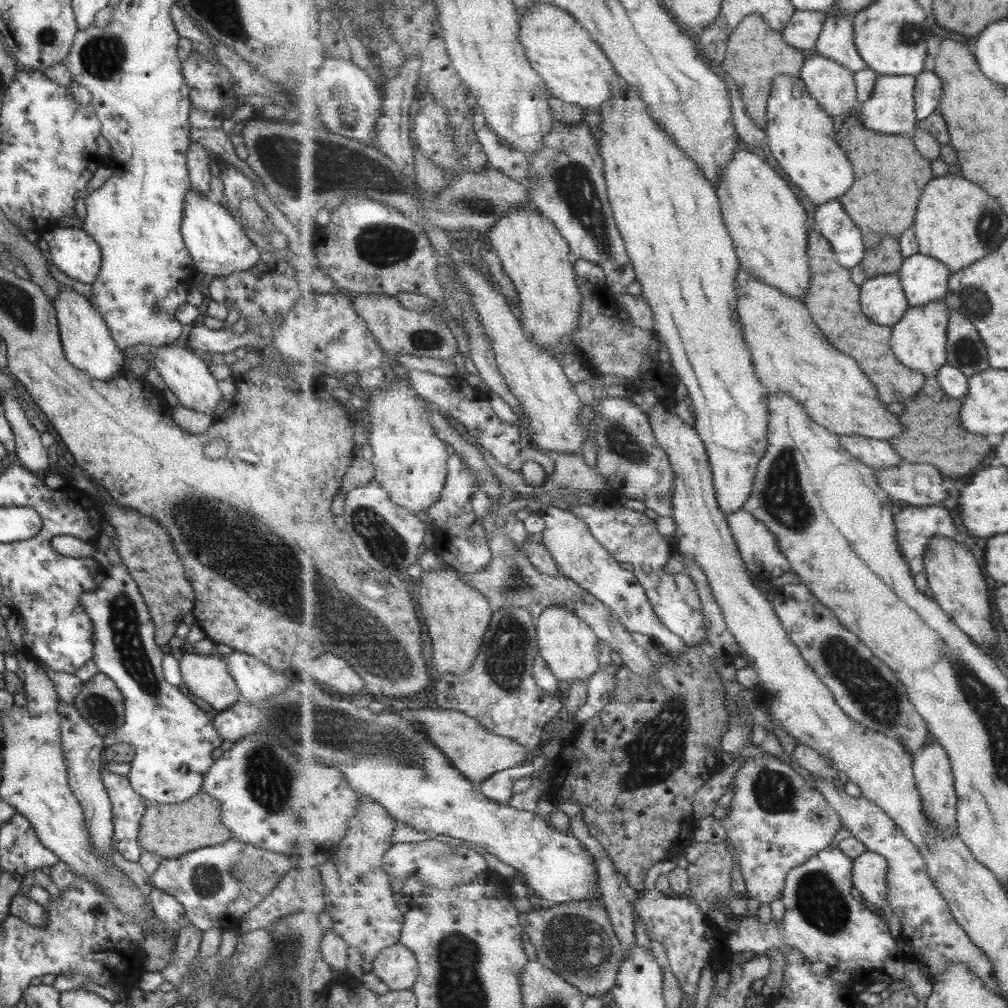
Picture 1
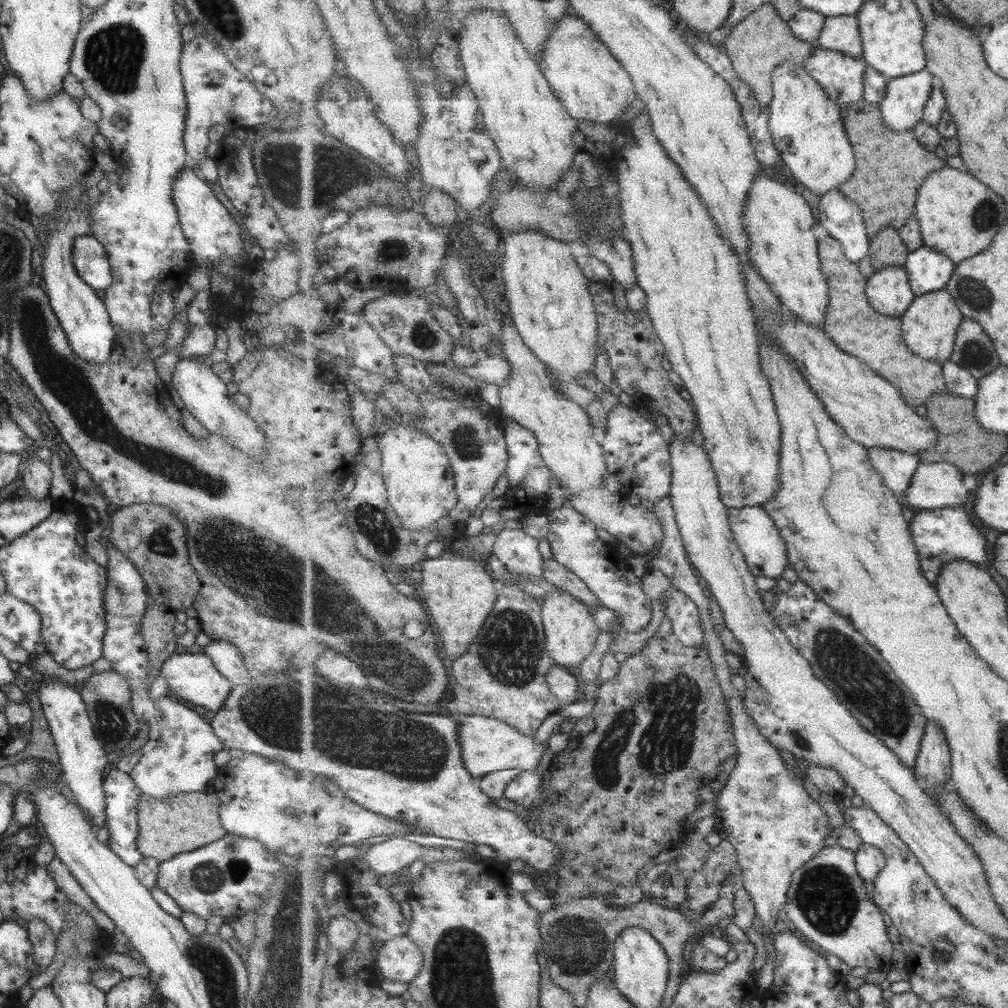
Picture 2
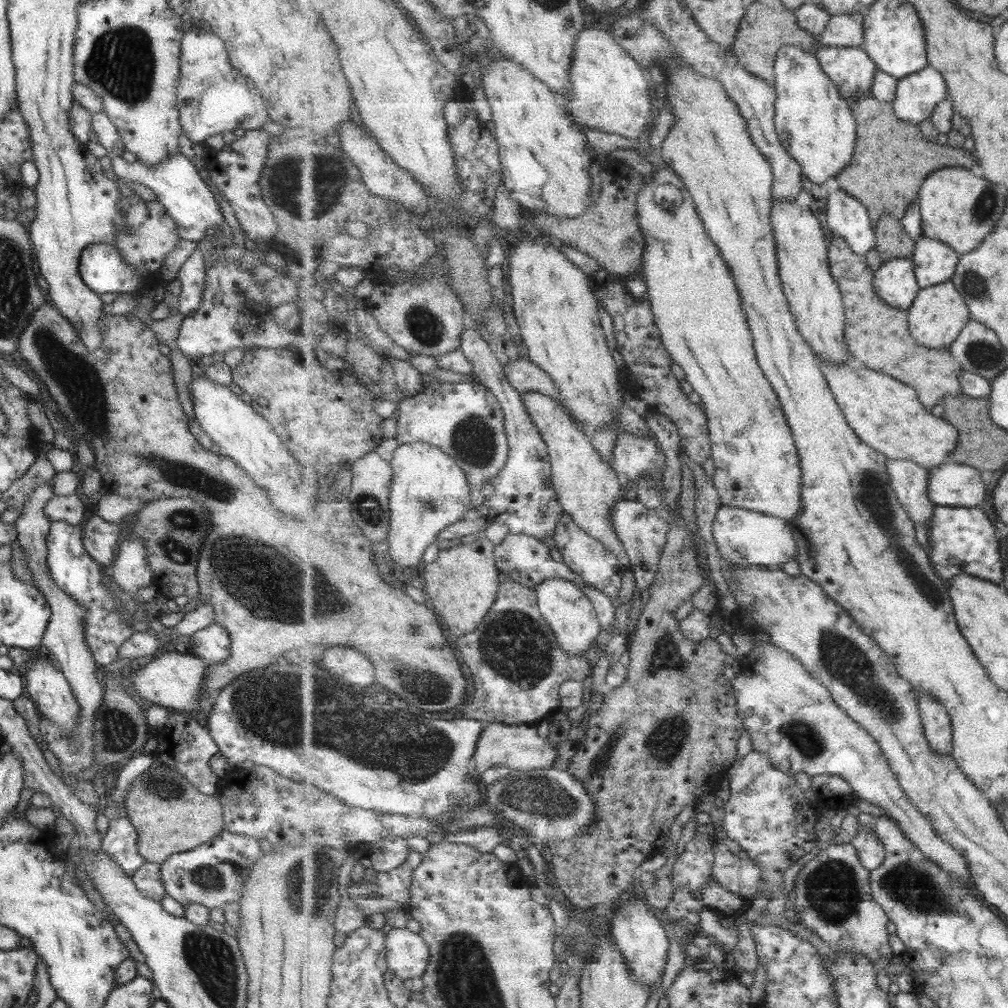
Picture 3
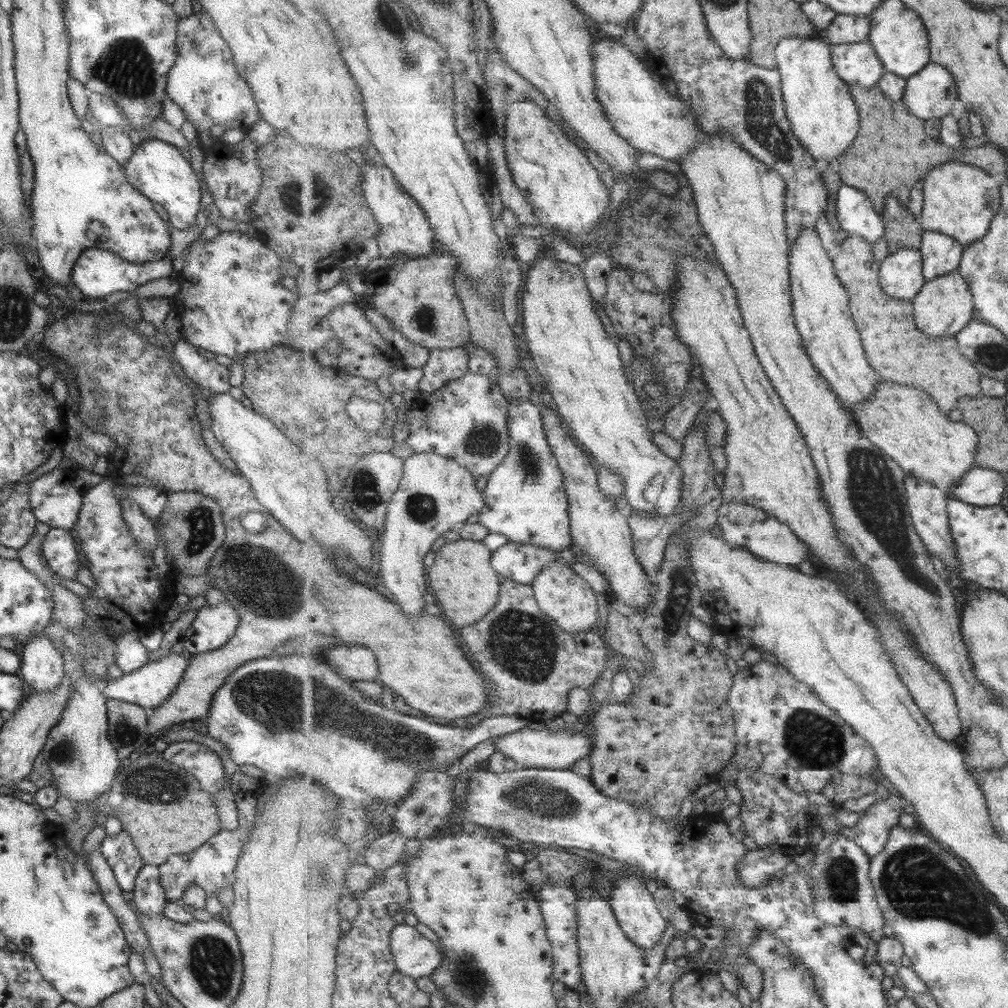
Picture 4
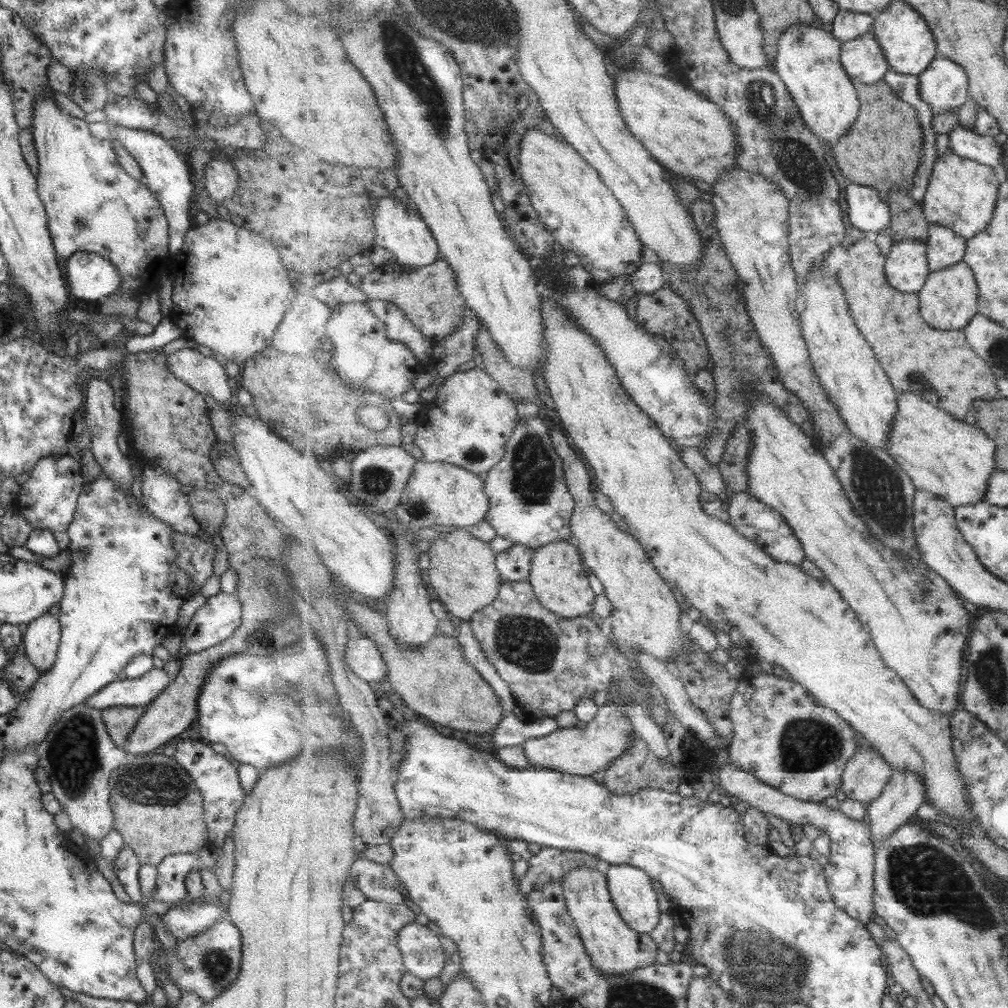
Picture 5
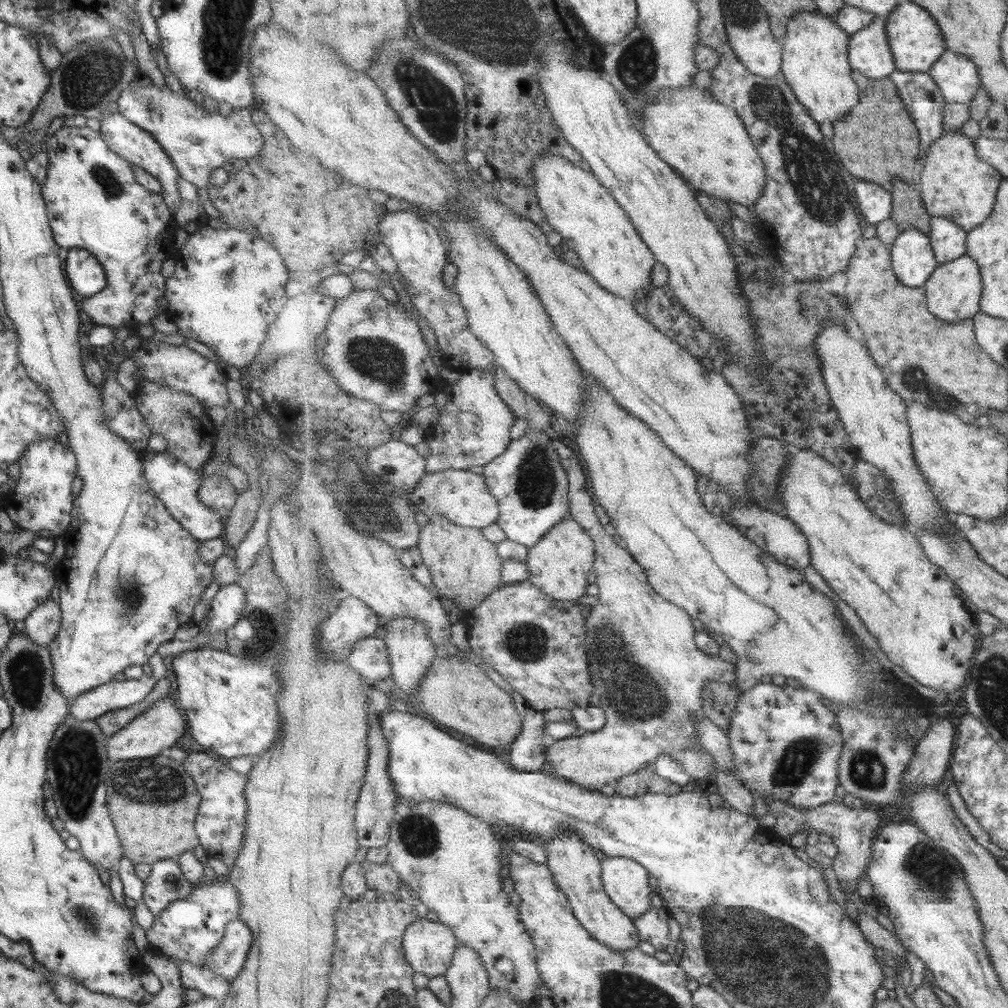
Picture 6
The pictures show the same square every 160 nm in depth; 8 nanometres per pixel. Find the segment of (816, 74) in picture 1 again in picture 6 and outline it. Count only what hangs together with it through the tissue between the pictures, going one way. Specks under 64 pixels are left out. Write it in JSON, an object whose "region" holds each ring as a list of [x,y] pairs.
{"region":[[[886,20],[874,21],[851,36],[849,58],[852,70],[873,79],[886,79],[897,71],[894,52],[889,44]]]}

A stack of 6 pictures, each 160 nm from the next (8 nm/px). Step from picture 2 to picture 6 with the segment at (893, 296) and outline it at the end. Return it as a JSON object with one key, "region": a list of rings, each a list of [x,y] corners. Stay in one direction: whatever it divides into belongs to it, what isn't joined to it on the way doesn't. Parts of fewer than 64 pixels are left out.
{"region":[[[915,228],[901,231],[895,239],[892,267],[903,284],[924,287],[939,265],[930,235]]]}

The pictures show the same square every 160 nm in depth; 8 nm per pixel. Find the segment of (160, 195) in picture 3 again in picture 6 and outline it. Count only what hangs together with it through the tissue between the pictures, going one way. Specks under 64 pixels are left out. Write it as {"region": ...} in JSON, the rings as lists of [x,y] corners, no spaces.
{"region":[[[116,111],[100,119],[99,133],[111,152],[114,152],[131,165],[142,168],[159,182],[161,198],[165,206],[173,213],[183,200],[179,197],[179,193],[177,193],[177,169],[171,162],[171,159],[165,154],[162,146],[149,133],[146,133],[137,125],[131,124]]]}

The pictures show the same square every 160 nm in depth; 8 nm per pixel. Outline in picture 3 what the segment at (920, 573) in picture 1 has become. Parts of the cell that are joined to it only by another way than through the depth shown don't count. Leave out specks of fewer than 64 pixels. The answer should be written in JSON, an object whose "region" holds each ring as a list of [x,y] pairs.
{"region":[[[938,506],[930,520],[928,542],[933,568],[950,581],[961,574],[1000,584],[1005,578],[997,528],[981,507]]]}

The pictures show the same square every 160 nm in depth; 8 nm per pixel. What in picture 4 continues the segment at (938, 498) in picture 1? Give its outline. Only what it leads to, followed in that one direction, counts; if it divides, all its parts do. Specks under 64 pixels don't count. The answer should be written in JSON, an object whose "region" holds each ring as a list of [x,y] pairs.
{"region":[[[973,467],[958,485],[948,493],[949,499],[963,500],[981,507],[999,505],[1005,498],[1005,473],[983,467]]]}

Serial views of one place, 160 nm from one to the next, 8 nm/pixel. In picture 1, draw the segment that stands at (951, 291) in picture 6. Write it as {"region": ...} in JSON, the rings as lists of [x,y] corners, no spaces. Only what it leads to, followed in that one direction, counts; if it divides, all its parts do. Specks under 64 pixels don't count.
{"region":[[[947,301],[929,302],[923,307],[911,307],[903,316],[903,319],[893,327],[893,340],[891,348],[897,355],[897,359],[903,365],[927,375],[927,378],[935,380],[937,372],[948,364],[948,326],[951,320],[951,308]]]}

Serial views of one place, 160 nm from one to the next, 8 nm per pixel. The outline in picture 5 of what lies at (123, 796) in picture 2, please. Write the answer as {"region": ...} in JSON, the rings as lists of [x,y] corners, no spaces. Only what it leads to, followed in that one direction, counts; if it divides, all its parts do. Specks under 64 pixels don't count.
{"region":[[[121,848],[112,862],[117,880],[122,884],[125,894],[129,896],[131,903],[140,902],[138,885],[138,870],[140,863],[131,848]]]}

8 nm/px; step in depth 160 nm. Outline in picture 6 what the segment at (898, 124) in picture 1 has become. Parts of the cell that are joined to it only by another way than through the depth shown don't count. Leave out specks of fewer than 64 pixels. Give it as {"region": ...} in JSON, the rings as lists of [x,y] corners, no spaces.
{"region":[[[946,50],[944,55],[933,65],[933,68],[928,73],[941,87],[943,97],[948,103],[967,104],[973,100],[977,90],[982,88],[979,67],[969,56],[953,52],[952,50]]]}

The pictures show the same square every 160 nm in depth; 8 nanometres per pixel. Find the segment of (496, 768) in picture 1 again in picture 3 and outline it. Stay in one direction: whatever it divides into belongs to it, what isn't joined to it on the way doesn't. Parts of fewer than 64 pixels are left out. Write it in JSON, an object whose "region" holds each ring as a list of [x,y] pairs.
{"region":[[[490,722],[477,741],[472,765],[476,767],[480,775],[496,766],[507,766],[520,771],[553,768],[555,758],[557,758],[554,743],[554,738],[548,737],[547,741],[547,739],[539,737],[535,725],[508,725]]]}

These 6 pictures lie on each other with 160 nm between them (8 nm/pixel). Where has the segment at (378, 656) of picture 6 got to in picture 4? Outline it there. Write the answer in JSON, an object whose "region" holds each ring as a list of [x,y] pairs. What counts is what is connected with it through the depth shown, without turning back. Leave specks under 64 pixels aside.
{"region":[[[337,644],[324,654],[327,663],[350,681],[374,681],[380,678],[376,653],[359,644]]]}

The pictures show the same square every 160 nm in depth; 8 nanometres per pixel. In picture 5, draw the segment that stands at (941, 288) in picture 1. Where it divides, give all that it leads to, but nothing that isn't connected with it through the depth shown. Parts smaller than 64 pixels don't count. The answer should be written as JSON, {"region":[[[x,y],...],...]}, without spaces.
{"region":[[[932,224],[928,230],[928,261],[931,272],[944,270],[965,260],[968,239],[952,228]]]}

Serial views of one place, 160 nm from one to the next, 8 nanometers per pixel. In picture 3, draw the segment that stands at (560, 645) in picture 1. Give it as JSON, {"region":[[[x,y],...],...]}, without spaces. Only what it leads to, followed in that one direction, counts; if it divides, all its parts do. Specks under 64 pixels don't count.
{"region":[[[547,578],[535,587],[535,591],[541,614],[549,621],[549,626],[556,633],[561,648],[571,656],[588,651],[601,634],[602,626],[592,600],[581,585],[563,578]]]}

